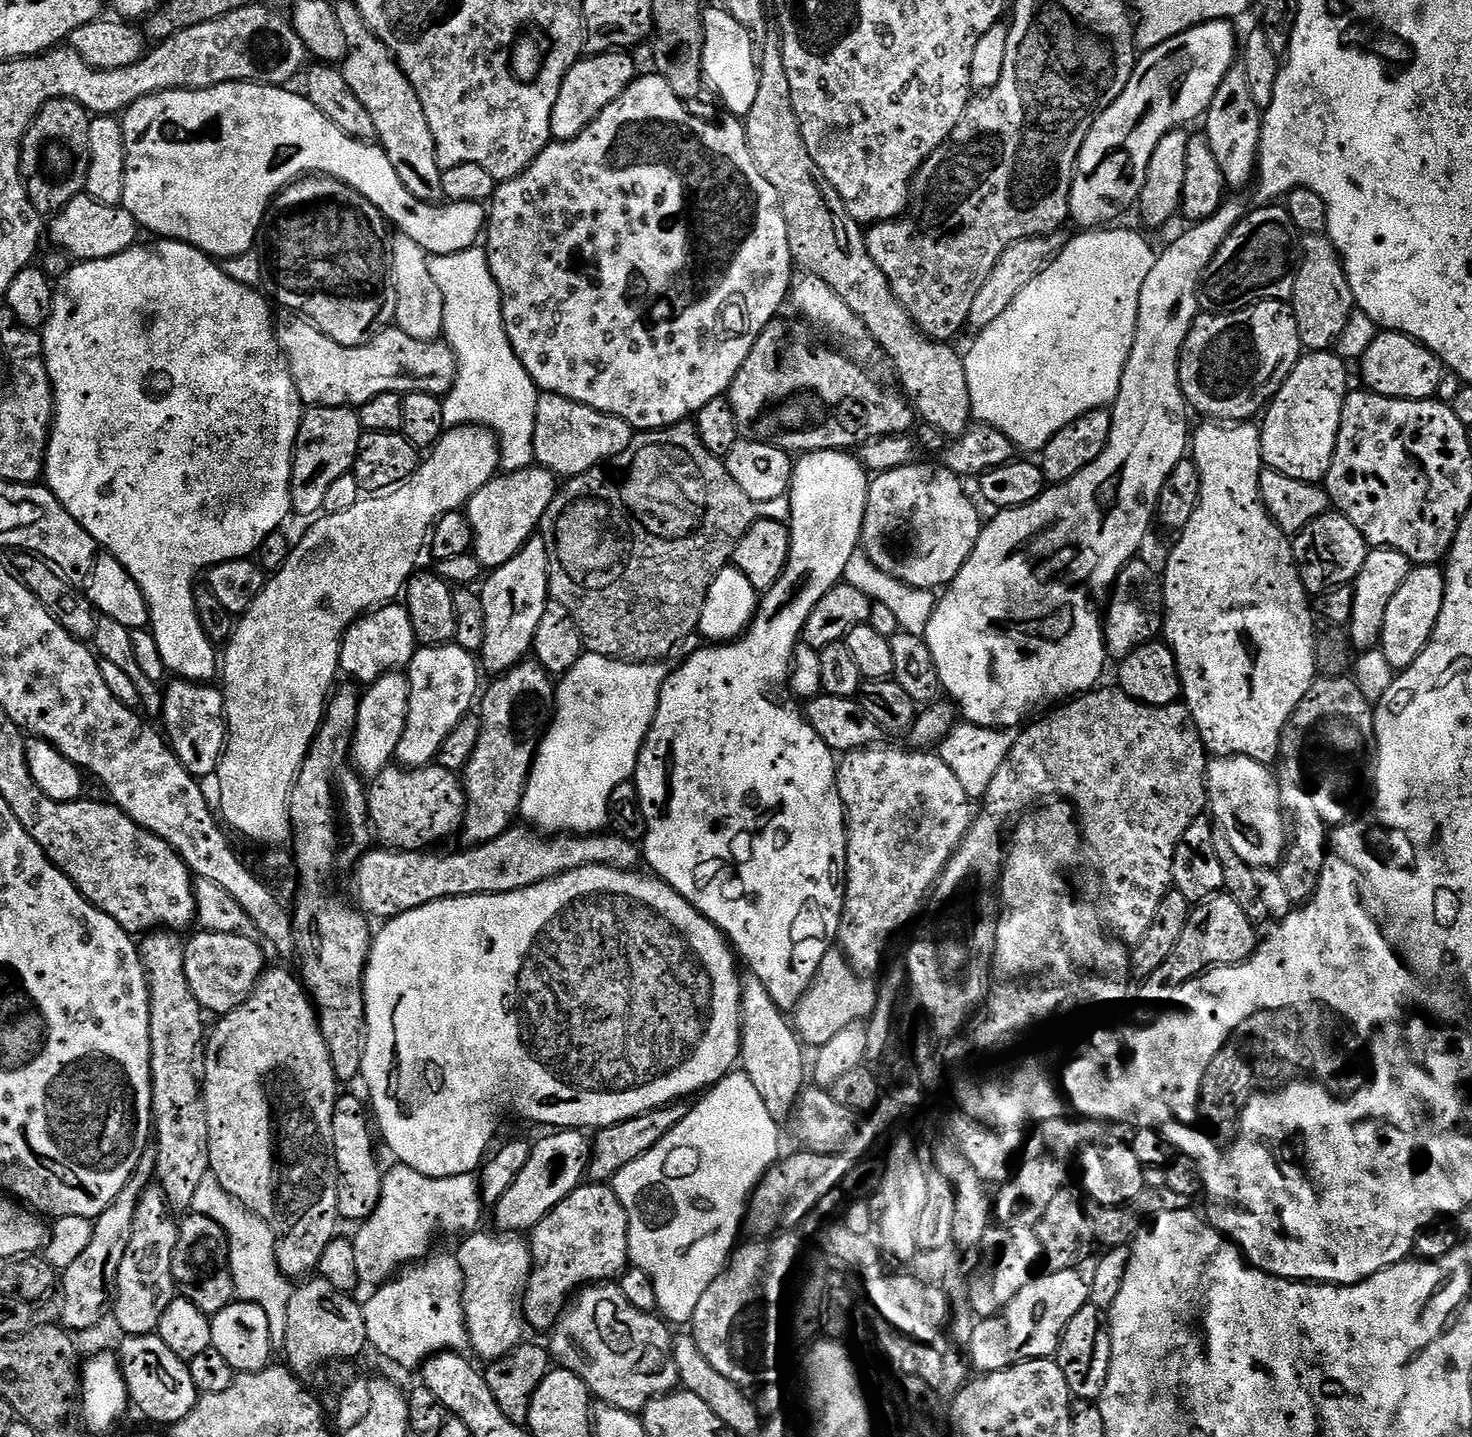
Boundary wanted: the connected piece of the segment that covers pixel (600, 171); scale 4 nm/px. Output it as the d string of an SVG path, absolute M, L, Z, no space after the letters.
M663 82L655 83L637 83L636 89L583 142L574 145L572 148L549 152L548 157L541 161L537 166L536 172L528 180L511 185L505 191L500 205L495 210L494 219L496 221L492 224L492 237L489 238L488 244L486 243L490 266L494 266L494 274L498 274L500 297L502 298L502 306L504 307L506 322L510 330L510 338L514 338L514 346L518 350L518 358L522 358L526 370L530 370L537 389L565 396L574 402L582 402L582 406L590 406L590 410L598 410L598 414L606 414L610 418L622 422L636 434L661 432L662 430L670 430L671 428L687 425L691 421L692 415L698 409L713 403L719 397L724 384L730 378L732 371L736 369L736 364L743 359L744 352L747 351L749 344L757 336L759 329L767 323L769 316L777 311L778 289L785 279L786 269L790 264L788 251L784 245L780 200L776 197L768 179L760 173L758 166L752 161L752 156L748 152L743 135L739 131L733 130L720 118L717 118L717 120L696 120L695 114L676 97L679 95L673 89Z

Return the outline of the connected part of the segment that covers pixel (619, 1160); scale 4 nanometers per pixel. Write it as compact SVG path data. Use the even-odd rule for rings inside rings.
M681 1090L663 1096L661 1100L655 1100L650 1106L638 1112L631 1112L629 1116L601 1124L598 1135L590 1145L590 1159L586 1167L587 1179L592 1182L611 1181L616 1172L622 1170L622 1166L630 1166L634 1158L642 1158L646 1150L658 1146L662 1134L666 1134L666 1130L670 1130L670 1126L674 1126L678 1118L685 1116L696 1104L697 1099L697 1093L692 1093L692 1090Z

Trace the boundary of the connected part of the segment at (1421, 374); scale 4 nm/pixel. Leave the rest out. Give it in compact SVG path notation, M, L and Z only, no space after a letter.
M1381 331L1370 342L1370 350L1359 361L1363 387L1376 396L1395 400L1430 400L1435 397L1438 382L1442 382L1445 366L1429 348L1400 332Z

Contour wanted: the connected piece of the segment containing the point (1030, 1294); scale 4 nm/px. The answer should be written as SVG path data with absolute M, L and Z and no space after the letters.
M1089 1258L1066 1270L1045 1271L1044 1276L1033 1275L1030 1283L1022 1286L1022 1290L1018 1290L998 1314L977 1319L968 1346L971 1367L977 1373L987 1374L1012 1368L1027 1360L1055 1357L1070 1318L1089 1304L1095 1269L1096 1260Z

